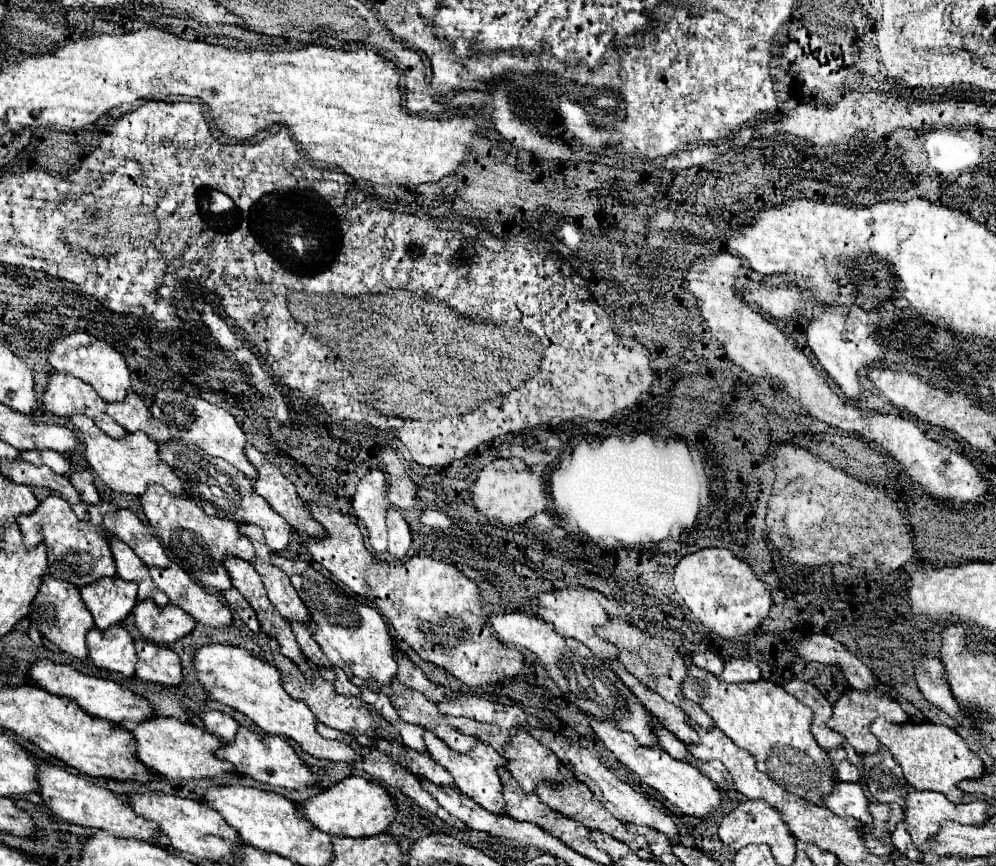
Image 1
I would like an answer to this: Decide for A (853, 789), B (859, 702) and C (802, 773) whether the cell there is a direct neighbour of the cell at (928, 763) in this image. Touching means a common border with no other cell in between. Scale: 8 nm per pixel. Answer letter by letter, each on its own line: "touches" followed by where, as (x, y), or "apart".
A: apart
B: touches (886, 720)
C: apart

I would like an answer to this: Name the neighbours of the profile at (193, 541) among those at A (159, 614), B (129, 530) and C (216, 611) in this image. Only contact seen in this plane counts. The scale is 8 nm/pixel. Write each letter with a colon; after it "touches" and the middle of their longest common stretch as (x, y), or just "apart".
A: apart
B: touches (159, 541)
C: touches (193, 578)

